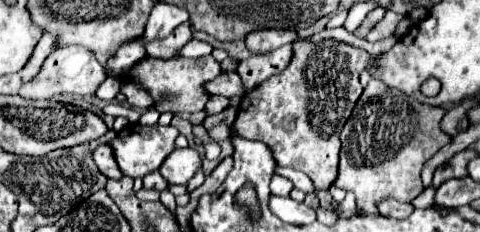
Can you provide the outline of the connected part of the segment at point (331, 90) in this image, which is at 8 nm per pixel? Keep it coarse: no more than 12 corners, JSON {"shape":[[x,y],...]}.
{"shape":[[294,43],[248,91],[232,137],[266,143],[316,189],[338,175],[340,131],[370,53]]}

